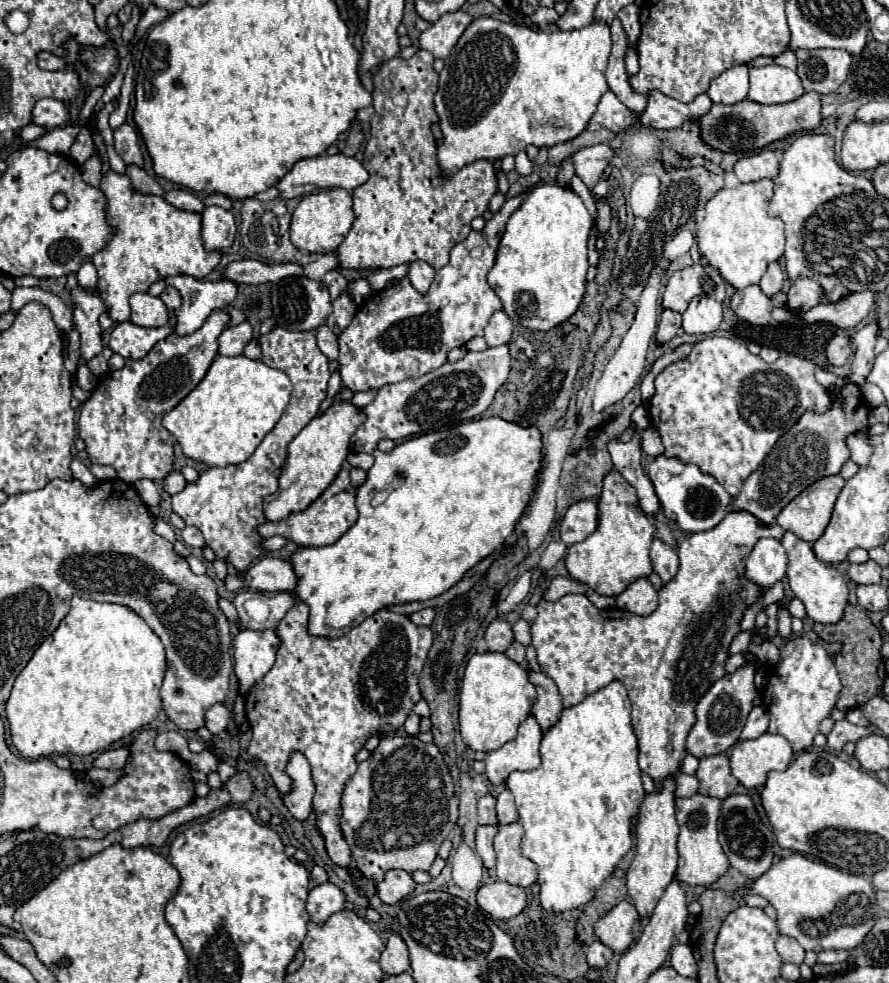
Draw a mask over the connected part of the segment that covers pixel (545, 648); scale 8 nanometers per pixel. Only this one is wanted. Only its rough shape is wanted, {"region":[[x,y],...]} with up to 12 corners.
{"region":[[732,510],[680,548],[658,608],[538,602],[564,706],[620,680],[640,770],[680,774],[726,674],[744,560],[784,536]]}

